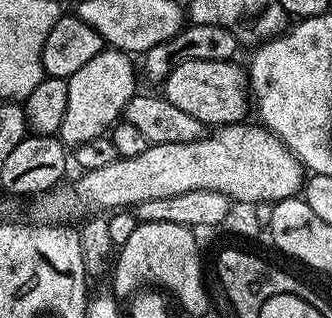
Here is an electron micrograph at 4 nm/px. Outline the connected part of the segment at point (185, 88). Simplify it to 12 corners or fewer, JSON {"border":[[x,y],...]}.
{"border":[[189,59],[161,84],[176,109],[211,128],[252,111],[229,59]]}

